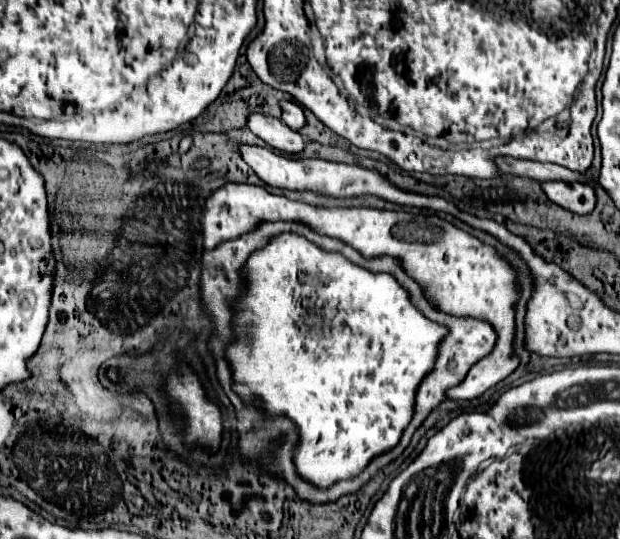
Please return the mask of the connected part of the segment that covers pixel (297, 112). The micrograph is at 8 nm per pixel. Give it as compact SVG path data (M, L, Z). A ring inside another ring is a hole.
M281 101L279 103L281 105L281 109L283 109L283 121L291 127L291 129L301 129L303 125L305 125L305 115L303 115L303 109L297 105L297 103L293 103L293 101Z

